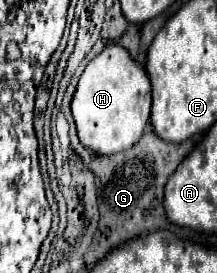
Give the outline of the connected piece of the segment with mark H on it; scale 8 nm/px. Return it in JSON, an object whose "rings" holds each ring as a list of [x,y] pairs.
{"rings":[[[106,46],[92,58],[80,76],[72,98],[72,116],[78,140],[94,154],[116,154],[132,148],[150,122],[150,80],[142,66],[138,66],[126,48]]]}

